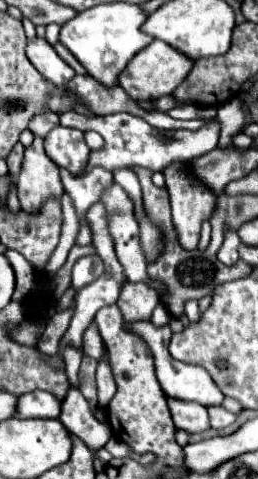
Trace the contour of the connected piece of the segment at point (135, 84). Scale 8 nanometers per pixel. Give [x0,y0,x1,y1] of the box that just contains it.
[119,40,193,100]

